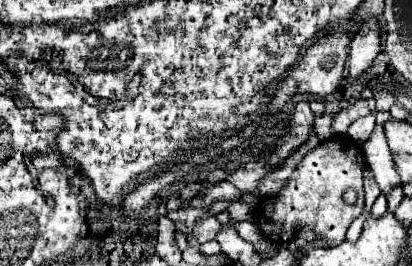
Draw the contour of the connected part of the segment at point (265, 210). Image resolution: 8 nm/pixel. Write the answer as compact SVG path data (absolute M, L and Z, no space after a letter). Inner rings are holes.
M336 137L322 141L316 149L304 155L284 189L280 189L272 197L264 197L258 201L253 219L259 233L272 243L288 243L296 235L298 227L308 225L314 229L316 237L324 238L329 247L338 246L345 241L350 223L364 211L364 167L364 151L354 139ZM348 187L354 187L358 191L358 201L354 205L346 205L342 199Z

